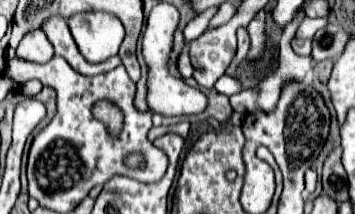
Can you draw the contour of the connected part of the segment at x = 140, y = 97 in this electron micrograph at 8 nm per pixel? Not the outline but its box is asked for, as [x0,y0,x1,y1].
[134,40,148,111]

